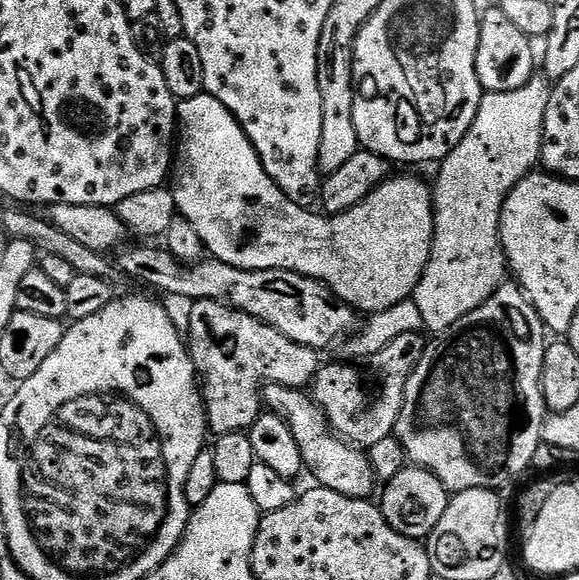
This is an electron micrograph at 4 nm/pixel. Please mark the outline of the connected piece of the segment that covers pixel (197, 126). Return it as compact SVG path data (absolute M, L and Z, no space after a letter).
M207 93L179 100L176 122L178 142L174 147L170 190L177 212L198 229L198 237L202 237L211 258L247 271L282 269L317 279L319 283L325 283L336 298L360 313L385 311L398 305L398 301L412 297L428 264L436 232L434 191L429 184L427 187L412 175L400 175L397 179L389 177L361 203L354 205L354 209L340 215L315 215L315 210L300 207L282 193L266 173L260 155L246 137L242 125L222 101Z

